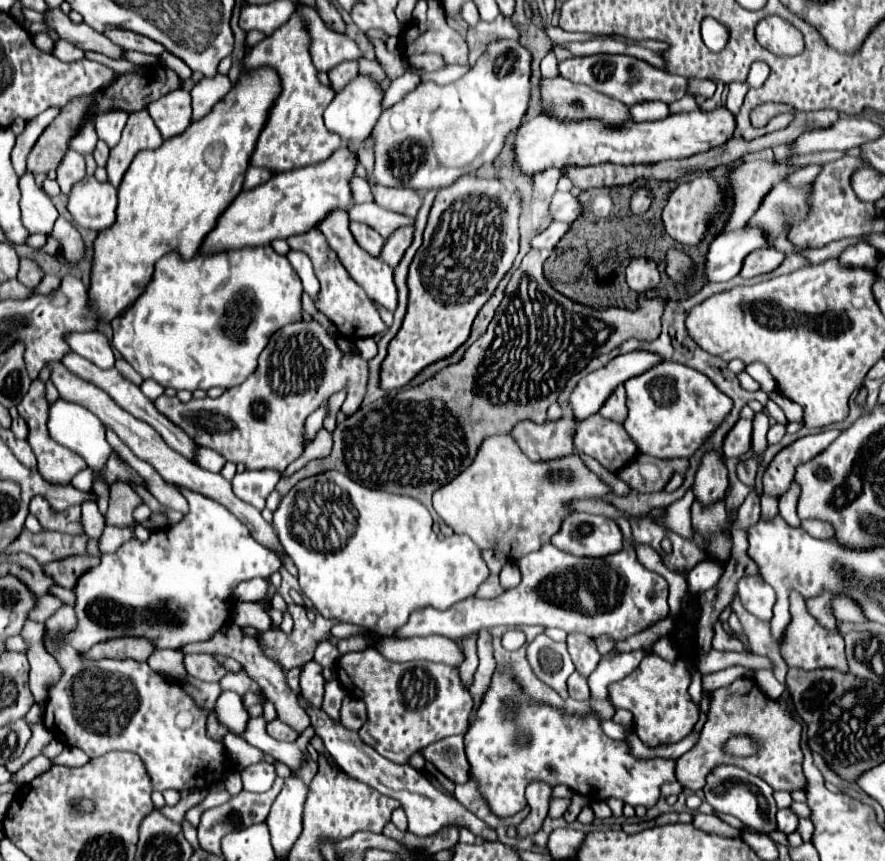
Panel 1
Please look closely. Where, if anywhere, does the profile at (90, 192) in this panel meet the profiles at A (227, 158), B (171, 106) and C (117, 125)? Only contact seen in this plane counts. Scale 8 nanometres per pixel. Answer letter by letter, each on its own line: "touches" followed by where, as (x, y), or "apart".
A: touches (115, 212)
B: apart
C: apart

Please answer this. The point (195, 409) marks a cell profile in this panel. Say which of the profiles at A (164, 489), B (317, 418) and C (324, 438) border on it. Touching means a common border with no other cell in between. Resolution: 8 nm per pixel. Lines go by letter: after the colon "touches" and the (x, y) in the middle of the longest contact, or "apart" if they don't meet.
A: apart
B: touches (307, 418)
C: touches (295, 459)

